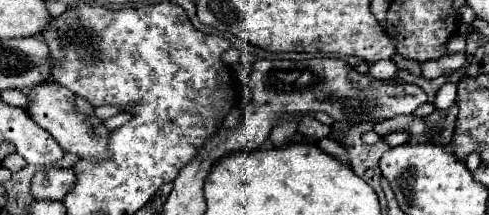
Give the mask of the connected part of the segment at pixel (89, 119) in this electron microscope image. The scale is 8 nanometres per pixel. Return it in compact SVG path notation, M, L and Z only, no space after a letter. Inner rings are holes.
M53 81L39 83L37 87L27 89L25 95L29 99L27 109L25 109L29 113L29 117L37 125L41 125L45 131L49 131L65 151L69 151L73 155L81 155L83 159L105 159L109 131L103 129L101 121L93 115L91 103L73 95L69 89L65 89Z

